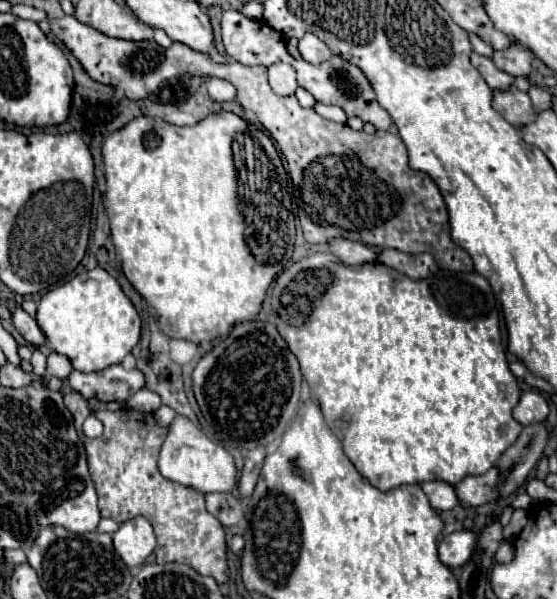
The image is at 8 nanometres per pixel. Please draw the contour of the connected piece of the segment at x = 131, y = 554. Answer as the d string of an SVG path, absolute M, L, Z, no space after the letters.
M143 516L125 520L121 522L119 530L113 534L113 546L129 568L141 566L155 548L153 526Z

